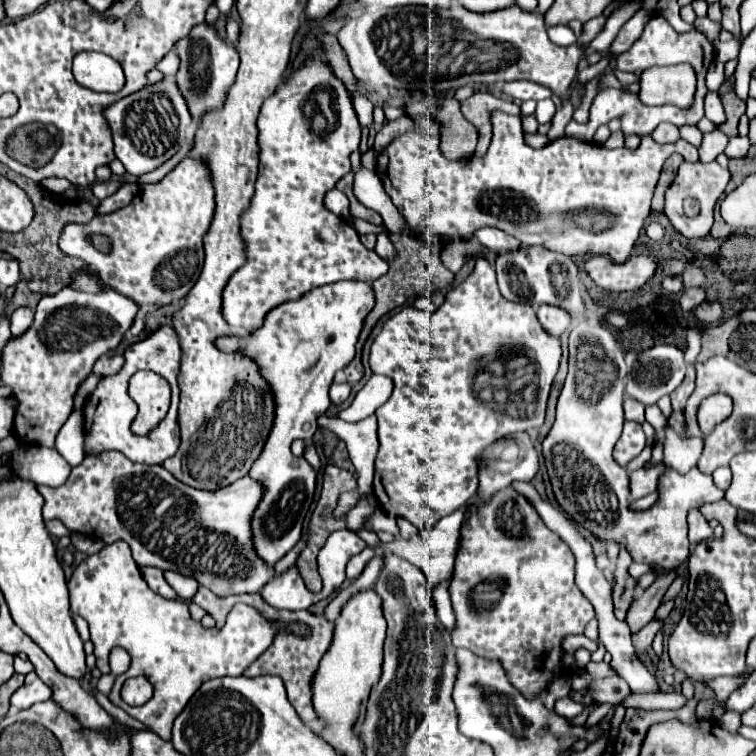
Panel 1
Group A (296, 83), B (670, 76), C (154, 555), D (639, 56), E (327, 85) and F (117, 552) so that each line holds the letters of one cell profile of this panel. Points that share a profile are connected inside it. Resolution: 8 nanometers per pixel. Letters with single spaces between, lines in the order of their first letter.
A E
B
C
D
F

